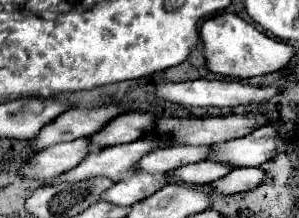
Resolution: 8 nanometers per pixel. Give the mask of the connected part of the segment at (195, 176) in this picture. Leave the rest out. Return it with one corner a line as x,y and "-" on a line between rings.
204,160
204,162
196,162
196,164
186,164
186,166
182,166
182,168
178,168
178,170
174,170
174,174
176,174
176,178
178,180
182,180
182,182
188,182
188,184
210,184
210,182
214,182
214,180
220,180
220,178
224,178
228,172
232,172
234,168
238,168
238,166
234,166
234,164
226,164
226,162
214,162
214,160

